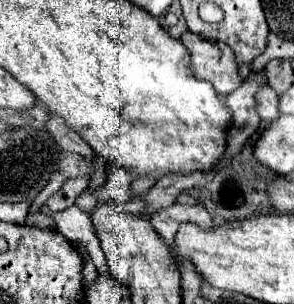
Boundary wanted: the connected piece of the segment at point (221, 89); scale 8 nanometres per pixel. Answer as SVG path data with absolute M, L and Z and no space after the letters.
M184 32L178 38L188 50L188 66L198 80L206 80L222 96L234 92L242 78L238 76L238 66L234 62L234 52L222 42L210 42L194 32Z

